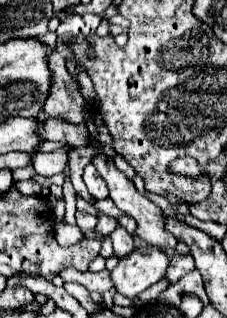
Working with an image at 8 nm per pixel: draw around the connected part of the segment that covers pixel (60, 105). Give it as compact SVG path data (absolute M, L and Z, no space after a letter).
M52 52L48 56L48 62L52 68L52 90L48 102L44 104L44 112L74 126L86 124L92 112L82 94L78 92L78 86L66 68L66 60L60 54Z

